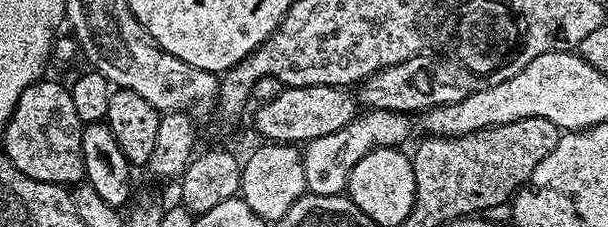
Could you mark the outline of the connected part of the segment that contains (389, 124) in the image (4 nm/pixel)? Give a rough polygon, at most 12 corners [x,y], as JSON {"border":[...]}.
{"border":[[369,109],[302,149],[307,192],[343,194],[358,159],[403,146],[409,118]]}

